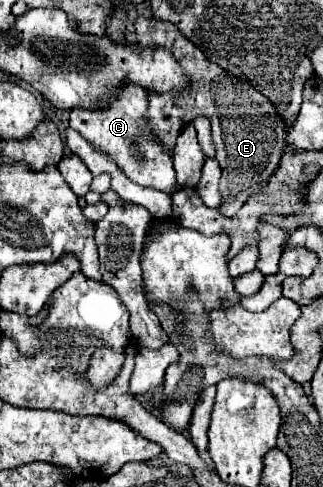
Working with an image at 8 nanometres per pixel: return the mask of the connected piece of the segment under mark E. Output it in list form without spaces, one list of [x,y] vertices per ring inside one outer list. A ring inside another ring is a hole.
[[[137,17],[135,23],[135,31],[137,31],[137,45],[139,47],[163,47],[169,53],[173,53],[173,57],[177,59],[177,63],[183,67],[185,75],[187,75],[187,87],[183,91],[179,91],[177,95],[173,93],[153,93],[147,91],[147,99],[149,99],[149,109],[147,109],[147,123],[153,129],[155,139],[165,147],[165,149],[172,151],[175,147],[175,139],[179,135],[179,131],[183,129],[183,123],[193,121],[197,133],[199,133],[199,145],[203,149],[203,153],[207,157],[213,157],[219,161],[223,175],[221,175],[221,183],[219,183],[219,193],[221,193],[221,215],[235,215],[243,203],[255,193],[259,191],[259,185],[265,185],[267,179],[275,173],[275,169],[279,167],[283,149],[285,149],[285,121],[281,119],[279,111],[275,109],[275,105],[255,87],[243,83],[243,79],[237,79],[235,75],[229,75],[227,71],[223,71],[219,65],[211,63],[205,59],[205,55],[187,39],[183,39],[183,35],[179,35],[179,29],[173,23],[167,21],[157,21],[157,19],[145,19],[145,17]]]

